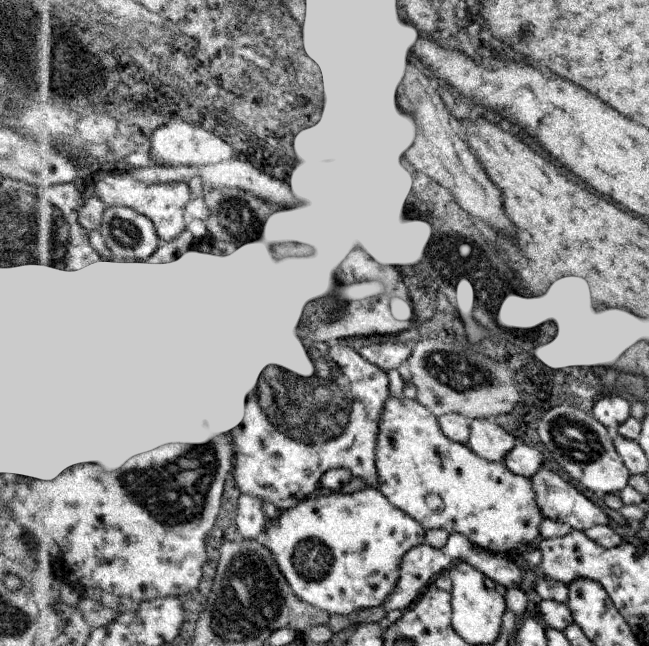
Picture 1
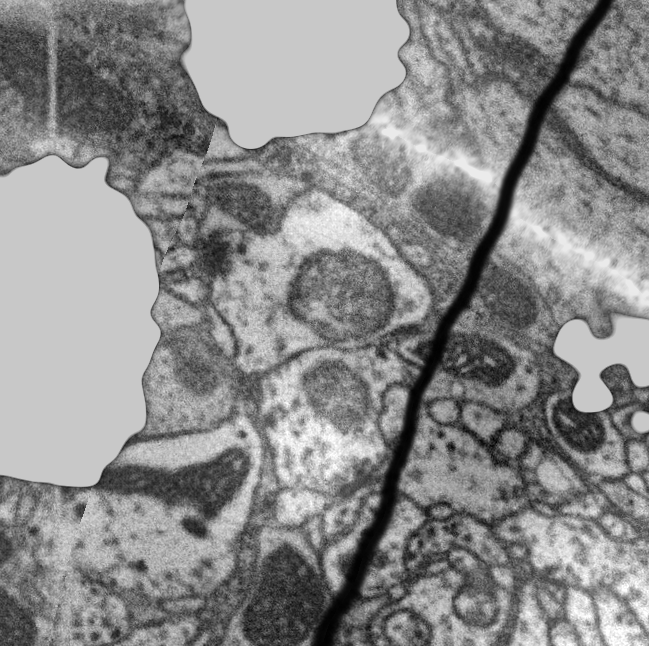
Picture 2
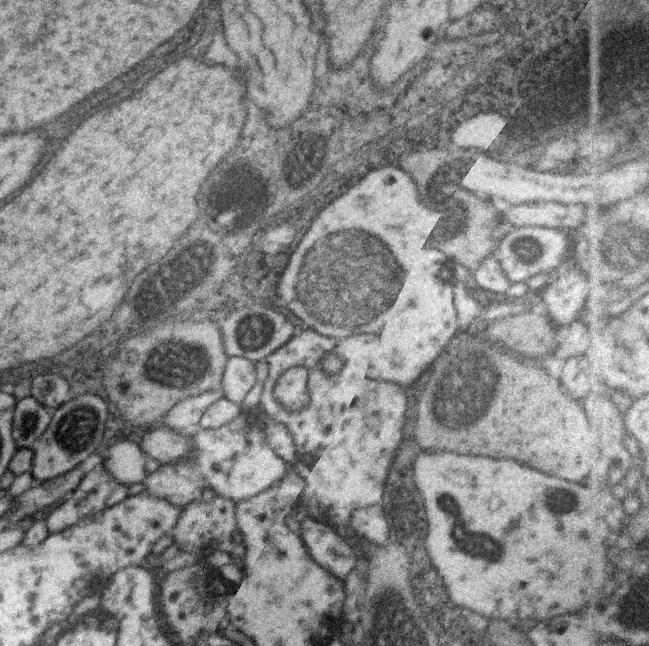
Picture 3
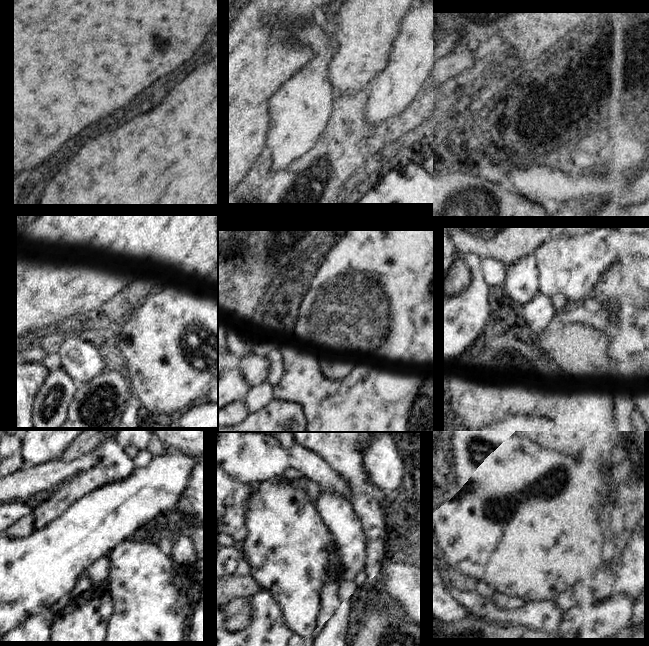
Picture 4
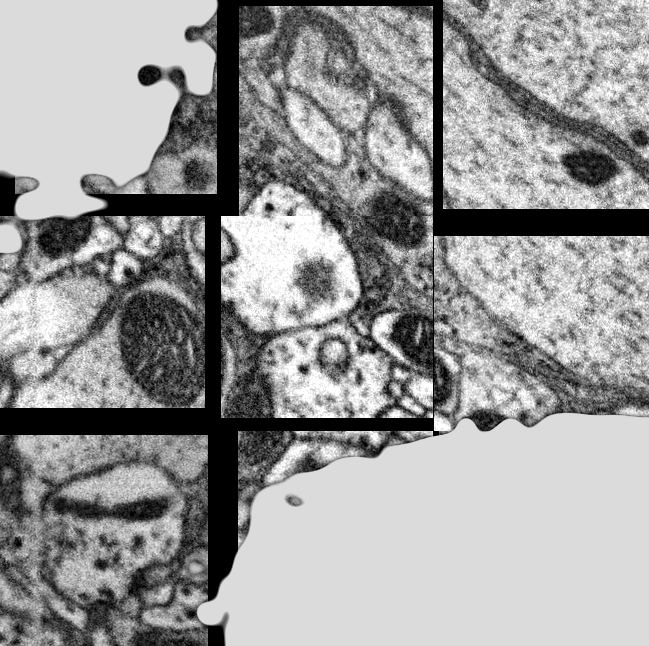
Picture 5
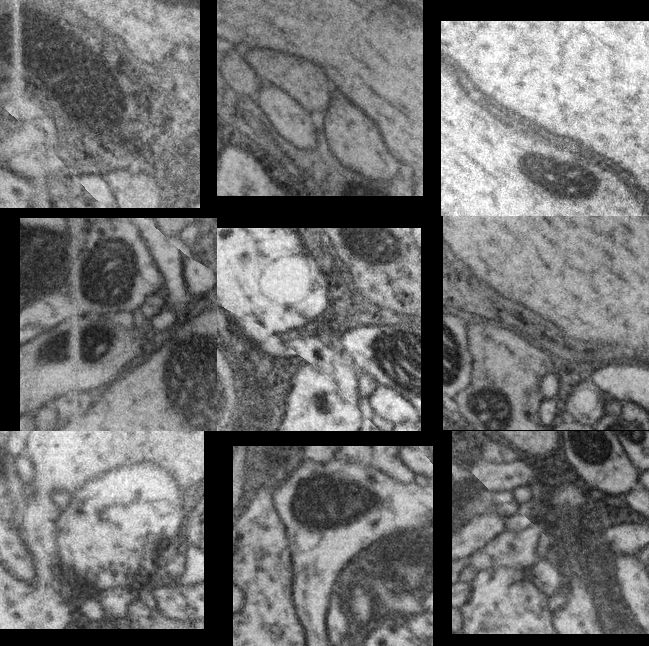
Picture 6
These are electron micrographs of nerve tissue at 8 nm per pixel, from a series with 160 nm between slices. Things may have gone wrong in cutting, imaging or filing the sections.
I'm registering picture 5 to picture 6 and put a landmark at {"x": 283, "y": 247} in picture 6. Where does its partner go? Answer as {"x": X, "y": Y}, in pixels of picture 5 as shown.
{"x": 311, "y": 233}

